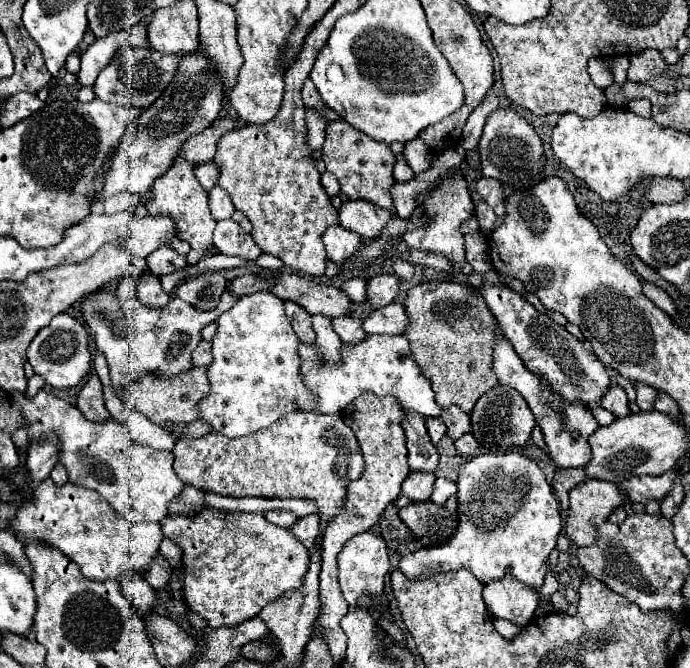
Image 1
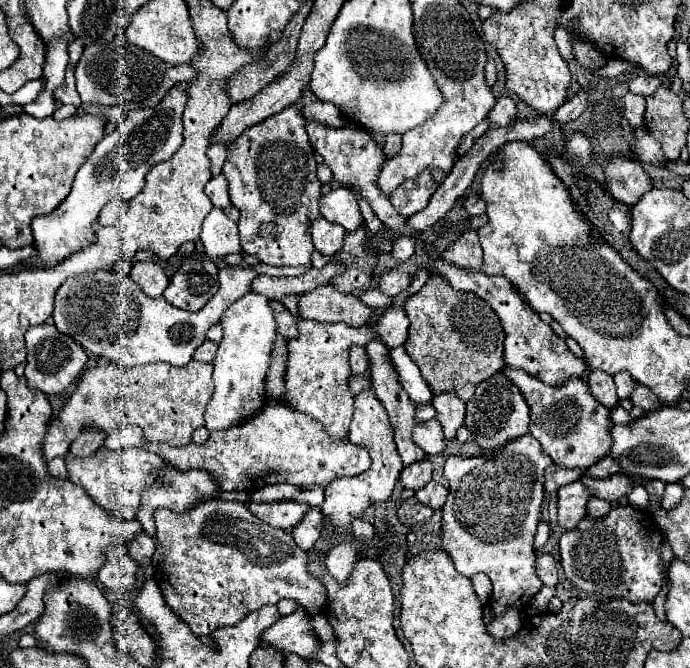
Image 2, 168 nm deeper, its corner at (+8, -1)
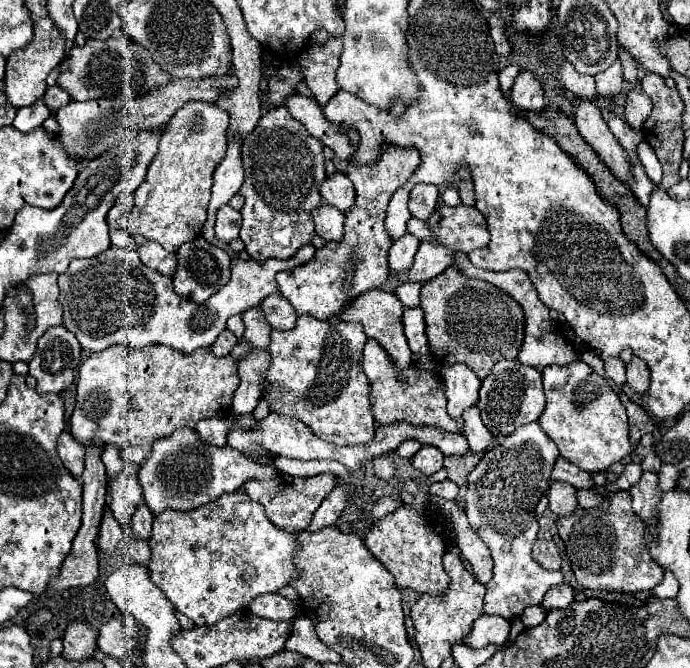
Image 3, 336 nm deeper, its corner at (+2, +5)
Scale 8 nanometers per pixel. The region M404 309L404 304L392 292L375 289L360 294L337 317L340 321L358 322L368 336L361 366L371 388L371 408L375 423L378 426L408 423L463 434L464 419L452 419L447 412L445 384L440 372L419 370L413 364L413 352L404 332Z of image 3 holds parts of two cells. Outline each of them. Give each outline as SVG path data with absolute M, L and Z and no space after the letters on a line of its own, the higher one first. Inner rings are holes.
M383 289L369 290L360 294L359 298L348 305L347 310L337 317L340 321L358 322L363 327L368 339L374 338L390 354L397 369L404 369L413 364L413 352L411 352L408 340L404 332L403 315L405 306L392 292Z
M368 339L363 350L361 362L371 388L371 408L377 425L408 423L417 427L429 427L446 432L463 434L463 418L452 419L447 412L445 384L440 372L419 370L414 364L404 369L397 369L390 354L377 340Z

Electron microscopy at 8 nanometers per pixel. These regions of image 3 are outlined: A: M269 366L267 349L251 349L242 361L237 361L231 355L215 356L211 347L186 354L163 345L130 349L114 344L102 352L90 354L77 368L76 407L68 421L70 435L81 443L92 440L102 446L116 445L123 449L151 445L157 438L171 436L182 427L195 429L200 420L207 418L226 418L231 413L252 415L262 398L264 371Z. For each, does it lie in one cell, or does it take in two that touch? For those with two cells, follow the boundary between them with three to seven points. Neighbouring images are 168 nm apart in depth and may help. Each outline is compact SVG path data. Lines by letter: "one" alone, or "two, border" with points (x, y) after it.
A: two, border (237, 361), (238, 385), (232, 394), (231, 412)

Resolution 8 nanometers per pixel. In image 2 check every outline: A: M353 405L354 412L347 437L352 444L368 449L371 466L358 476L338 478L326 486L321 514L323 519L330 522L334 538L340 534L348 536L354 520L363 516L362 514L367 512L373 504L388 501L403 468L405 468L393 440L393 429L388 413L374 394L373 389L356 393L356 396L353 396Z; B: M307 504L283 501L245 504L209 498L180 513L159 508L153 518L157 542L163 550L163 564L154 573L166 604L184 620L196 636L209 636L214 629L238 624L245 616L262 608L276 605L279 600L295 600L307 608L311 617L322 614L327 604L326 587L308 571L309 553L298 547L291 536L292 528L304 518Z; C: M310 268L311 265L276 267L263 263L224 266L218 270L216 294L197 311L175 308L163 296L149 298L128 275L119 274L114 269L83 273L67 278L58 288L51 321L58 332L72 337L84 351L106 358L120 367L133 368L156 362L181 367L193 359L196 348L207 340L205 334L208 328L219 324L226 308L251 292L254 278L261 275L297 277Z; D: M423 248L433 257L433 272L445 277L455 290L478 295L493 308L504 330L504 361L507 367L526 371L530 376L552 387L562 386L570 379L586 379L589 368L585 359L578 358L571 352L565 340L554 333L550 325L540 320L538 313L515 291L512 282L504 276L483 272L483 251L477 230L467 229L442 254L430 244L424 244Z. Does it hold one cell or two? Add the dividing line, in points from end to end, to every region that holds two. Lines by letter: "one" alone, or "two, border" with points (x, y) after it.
A: one
B: two, border (248, 505), (247, 508), (252, 513), (268, 524), (290, 531)
C: one
D: two, border (439, 253), (443, 260), (457, 267), (461, 266), (482, 271)

